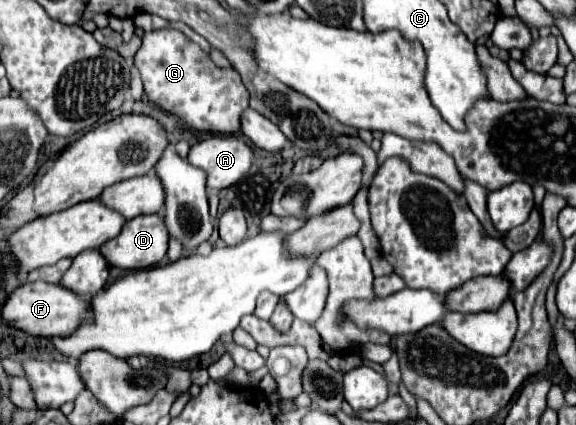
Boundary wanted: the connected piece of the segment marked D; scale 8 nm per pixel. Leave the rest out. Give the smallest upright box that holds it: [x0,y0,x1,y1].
[101,215,169,269]

